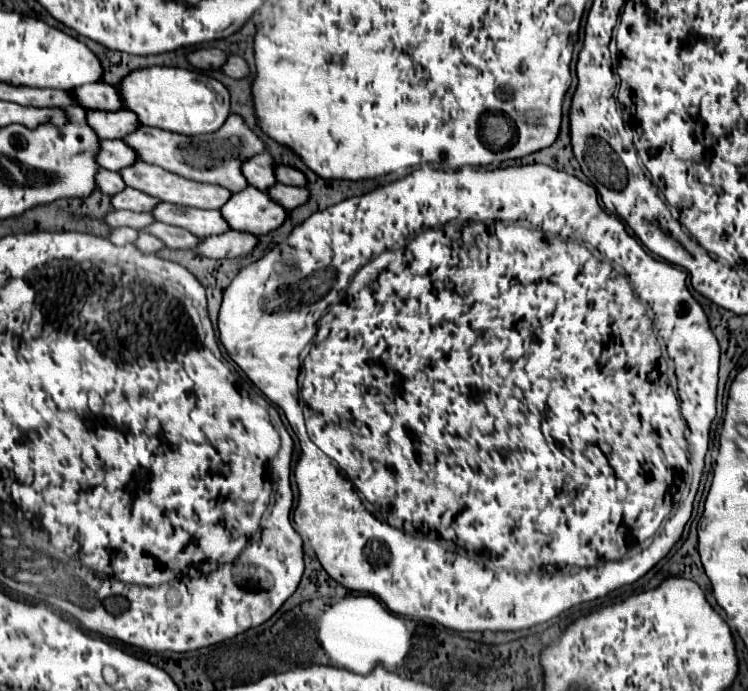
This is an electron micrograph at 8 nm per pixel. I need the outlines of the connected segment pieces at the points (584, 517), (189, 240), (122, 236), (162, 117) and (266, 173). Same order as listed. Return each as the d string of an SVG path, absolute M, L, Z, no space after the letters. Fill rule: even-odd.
M425 162L425 164L419 164L419 166L413 166L413 168L399 168L399 170L395 170L395 172L389 172L389 174L385 174L385 176L377 176L377 178L367 178L367 179L377 179L377 183L378 183L378 185L379 185L379 186L381 186L381 188L377 188L377 190L373 190L373 192L367 192L367 194L363 194L363 196L353 196L353 198L347 198L347 200L343 200L343 202L339 202L339 204L335 204L335 206L331 206L331 208L325 208L325 210L321 210L321 212L315 212L315 214L311 214L311 216L309 216L309 218L307 218L307 220L305 220L305 222L303 222L303 224L299 224L299 226L295 226L295 228L293 228L293 232L291 232L291 234L289 234L289 236L287 236L287 240L285 240L285 242L283 242L283 244L281 244L281 250L279 250L279 252L269 252L269 254L265 254L265 256L263 256L263 258L261 258L261 260L257 260L257 262L251 262L251 264L249 264L249 266L245 266L245 268L243 268L243 270L241 270L241 272L239 272L239 274L237 274L237 276L235 276L235 280L233 280L233 282L231 282L231 284L229 284L229 286L227 286L227 290L225 290L225 296L223 296L223 302L221 302L221 308L219 308L219 318L217 318L217 328L219 328L219 336L221 336L221 344L223 344L223 346L225 346L225 350L227 350L227 356L229 356L229 358L231 358L231 360L233 360L233 362L235 362L235 364L237 364L237 366L239 366L239 368L241 368L241 370L243 370L243 372L245 372L245 376L247 376L247 378L249 378L249 380L251 380L251 382L253 382L253 386L255 386L255 388L257 388L257 390L261 390L261 392L263 392L263 394L265 394L265 396L267 396L267 398L269 398L269 400L271 400L271 402L273 402L273 404L275 404L275 406L279 406L279 408L281 408L281 410L283 410L283 412L285 412L285 416L287 416L287 422L289 422L289 424L291 424L291 428L293 428L293 432L295 432L295 434L297 434L297 438L299 438L299 446L301 446L301 454L299 454L299 460L297 460L297 464L295 464L295 482L297 482L297 488L299 488L299 502L297 502L297 508L295 508L295 512L293 512L293 522L295 522L295 528L297 528L297 532L299 532L299 534L301 534L301 536L305 536L305 538L309 538L309 542L311 542L311 548L313 548L313 552L315 552L315 556L317 556L317 560L319 560L319 562L321 562L321 566L323 566L323 568L325 568L325 572L327 572L327 574L329 574L329 576L331 576L331 578L333 578L333 580L335 580L335 582L339 582L339 584L341 584L341 586L345 586L345 588L347 588L347 590L359 590L359 592L369 592L369 594L373 594L373 596L377 596L377 598L379 598L379 600L381 600L381 602L383 602L383 604L385 604L385 606L387 606L387 608L389 608L389 610L391 610L391 612L395 612L395 614L401 614L401 616L417 616L417 618L431 618L431 620L435 620L435 622L439 622L439 624L443 624L443 626L445 626L445 628L451 628L451 630L454 630L454 631L457 631L457 632L485 632L485 630L491 630L491 632L515 632L515 630L525 630L525 628L533 628L533 626L537 626L537 624L543 624L543 622L547 622L547 620L551 620L551 618L555 618L555 616L559 616L559 614L563 614L563 612L565 612L565 610L569 610L569 608L573 608L573 606L577 606L577 604L583 604L583 602L591 602L591 600L597 600L597 598L603 598L603 596L605 596L605 594L609 594L609 592L613 592L613 590L617 590L617 588L621 588L621 586L627 586L627 584L633 584L633 582L637 582L637 580L639 580L639 578L641 578L641 576L645 576L645 574L647 574L647 572L649 572L649 570L651 570L651 568L653 568L653 566L655 566L655 564L657 564L657 562L659 562L659 560L661 560L661 558L665 558L665 556L667 556L667 552L669 552L669 550L671 550L671 548L673 548L673 546L675 546L675 542L677 542L677 540L679 540L679 538L681 538L681 534L683 534L683 528L685 528L685 524L687 524L687 520L689 520L689 516L691 516L691 506L693 506L693 498L695 498L695 494L697 494L697 491L698 491L698 487L699 487L699 484L700 484L700 481L701 481L701 478L702 478L702 474L703 474L703 468L704 468L704 465L705 465L705 457L706 457L706 453L707 453L707 451L708 451L708 448L709 448L709 433L710 433L710 425L711 425L711 422L713 422L713 418L715 418L715 400L717 400L717 372L719 372L719 344L717 344L717 338L715 338L715 334L713 334L713 332L711 332L711 328L709 328L709 320L707 320L707 314L705 314L705 312L703 312L703 308L701 308L701 304L699 304L699 302L697 302L697 300L695 300L695 298L693 298L693 296L691 296L691 292L689 292L689 290L687 290L687 284L685 284L685 278L687 278L687 274L685 274L685 272L683 272L683 270L681 270L681 268L677 268L677 266L671 266L671 264L667 264L667 262L663 262L663 260L655 260L655 258L653 258L653 256L649 256L649 254L647 254L647 252L645 252L645 250L643 250L643 246L641 246L641 244L639 244L639 242L637 242L637 240L635 240L635 238L633 238L633 236L629 236L629 234L627 234L627 230L625 230L625 226L623 226L623 222L621 222L621 218L617 218L617 216L613 216L613 214L607 214L607 212L605 212L605 210L603 210L603 208L601 208L601 206L599 206L599 200L597 200L597 192L595 192L595 188L593 188L593 186L591 186L591 184L585 184L585 182L581 182L581 180L579 180L579 178L575 178L575 176L569 176L569 174L565 174L565 172L561 172L561 170L555 170L555 168L549 168L549 166L543 166L543 164L527 164L527 166L509 166L509 168L495 168L495 170L493 170L493 169L489 169L489 164L487 164L487 166L473 166L473 164L465 164L465 166L461 166L461 168L453 168L453 166L449 166L449 162L439 162L439 164L429 164L429 165L428 165L428 164L427 164L427 162ZM404 169L409 169L409 171L410 171L410 172L409 172L409 174L408 174L408 175L409 175L409 176L408 176L408 175L406 175L406 176L405 176L405 177L403 177L403 178L401 178L401 179L398 179L398 180L395 180L395 181L393 181L393 182L389 182L389 183L386 183L386 182L385 182L385 177L386 177L386 176L392 176L392 174L395 174L395 173L398 173L398 172L400 172L400 171L402 171L402 170L404 170ZM337 294L339 294L339 300L337 300L337 302L335 302L335 304L333 304L333 306L331 306L331 308L327 308L327 306L329 306L329 304L331 304L331 302L333 302L333 298L335 298L335 296L337 296ZM403 296L409 296L409 298L413 298L413 296L415 296L415 302L417 302L417 306L415 306L415 302L403 302ZM314 336L315 336L315 340L313 340L313 346L311 346L311 350L309 350L309 354L307 354L307 358L305 358L305 360L303 360L303 382L301 382L301 398L303 398L303 410L301 410L301 404L299 404L299 386L297 386L297 376L299 376L299 370L301 370L301 360L299 360L299 354L301 354L301 352L303 352L303 348L305 348L305 346L307 346L307 344L309 344L309 342L310 342L310 341L311 341L311 340L312 340L312 339L313 339L313 337L314 337ZM661 340L663 340L663 344L665 344L665 350L667 350L667 356L669 356L669 358L673 358L673 362L675 362L675 374L677 374L677 380L679 380L679 398L681 398L681 408L679 408L679 400L677 400L677 396L673 396L673 388L671 388L671 386L669 386L669 380L667 380L667 374L665 374L665 370L667 370L667 362L665 362L665 360L661 360L661 356L663 356L663 354L661 354ZM685 424L687 424L687 426L688 426L688 427L689 427L689 430L690 430L690 432L691 432L691 434L690 434L690 437L689 437L689 438L688 438L688 444L687 444L687 440L683 440L683 432L685 432ZM305 426L307 426L307 432L309 432L309 436L311 436L311 440L313 440L313 442L315 442L315 444L317 444L317 446L319 446L319 448L321 448L321 450L323 450L323 452L319 452L319 448L315 448L315 444L311 444L311 440L309 440L309 436L307 436L307 432L305 432ZM671 492L673 492L673 500L667 500L667 494L671 494ZM359 494L361 494L361 496L363 496L363 498L365 498L365 500L367 500L367 502L369 502L369 504L367 504L367 506L369 506L369 508L363 508L363 502L365 502L365 500L361 500L361 496L359 496Z
M155 222L155 224L151 224L151 228L145 228L143 232L153 234L159 240L163 240L163 244L167 248L195 248L195 244L201 240L197 236L191 236L191 232L187 232L185 228L169 226L163 222Z
M115 228L115 230L109 232L107 240L111 240L111 242L117 244L117 246L123 246L123 244L135 242L135 240L137 240L137 234L139 234L139 232L133 230L133 228Z
M151 66L129 72L117 84L123 96L123 108L131 110L139 124L155 126L161 130L171 130L187 136L209 134L221 128L229 116L229 92L215 78L195 74L185 68Z
M265 152L265 154L253 156L251 160L243 162L243 176L247 176L247 184L265 192L269 186L277 182L273 168L275 168L273 158Z

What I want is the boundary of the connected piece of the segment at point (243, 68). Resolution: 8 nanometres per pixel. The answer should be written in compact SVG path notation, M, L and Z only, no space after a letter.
M229 54L227 60L225 60L225 64L221 66L221 72L227 74L227 76L231 76L231 78L243 78L243 76L249 74L249 68L247 68L247 64L243 62L241 56Z

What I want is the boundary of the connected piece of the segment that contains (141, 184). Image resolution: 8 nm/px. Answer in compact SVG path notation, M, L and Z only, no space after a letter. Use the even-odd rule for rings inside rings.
M137 160L135 164L119 170L125 186L131 186L135 190L141 190L149 196L155 196L163 202L171 202L171 204L179 204L179 206L193 206L193 208L203 208L203 210L219 210L231 196L229 190L225 188L219 188L215 184L201 184L201 182L193 182L193 180L187 180L179 174L173 174L173 172L167 172L155 164L147 164L147 162L141 162Z

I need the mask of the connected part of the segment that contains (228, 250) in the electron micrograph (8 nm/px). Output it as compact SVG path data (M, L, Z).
M229 230L219 236L203 238L193 252L205 258L239 258L251 254L255 246L257 246L257 238L253 234Z

